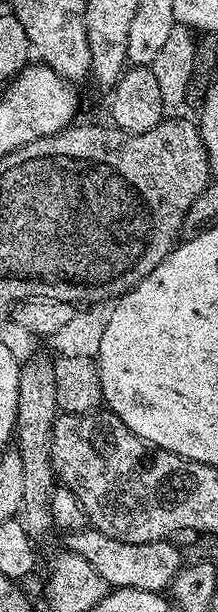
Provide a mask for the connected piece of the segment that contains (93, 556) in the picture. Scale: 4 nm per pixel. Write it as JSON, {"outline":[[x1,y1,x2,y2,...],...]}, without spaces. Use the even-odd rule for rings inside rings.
{"outline":[[87,529,71,531,65,536,65,550,78,553,88,561,100,577,111,588,127,587,128,589,144,589,145,591,165,592,170,583,178,576,184,566,179,544,173,541,160,543,125,543,116,541,104,533]]}

